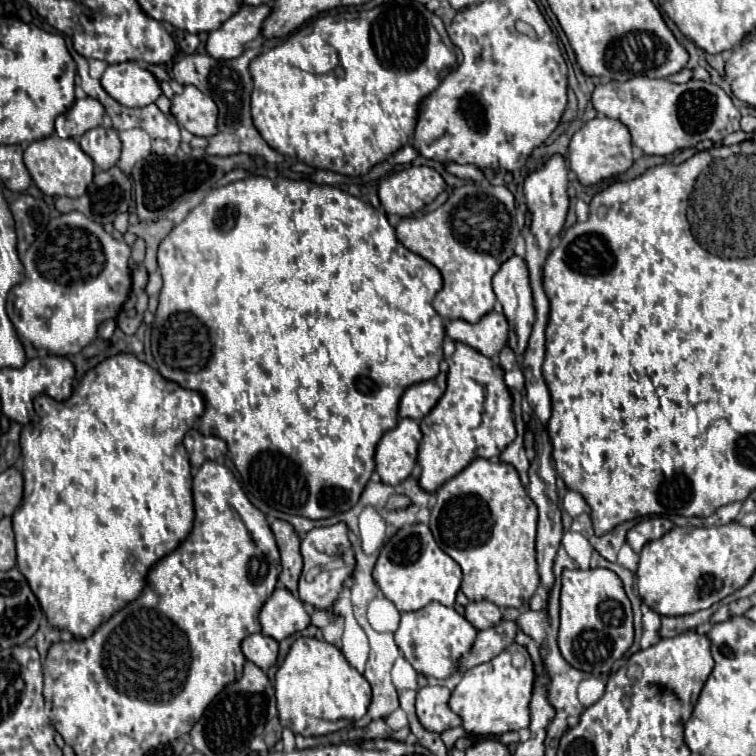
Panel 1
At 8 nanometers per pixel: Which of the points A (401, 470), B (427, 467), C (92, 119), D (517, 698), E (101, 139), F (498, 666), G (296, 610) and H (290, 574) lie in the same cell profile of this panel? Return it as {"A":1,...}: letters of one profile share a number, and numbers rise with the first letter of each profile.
{"A":1,"B":2,"C":3,"D":4,"E":5,"F":4,"G":6,"H":7}

